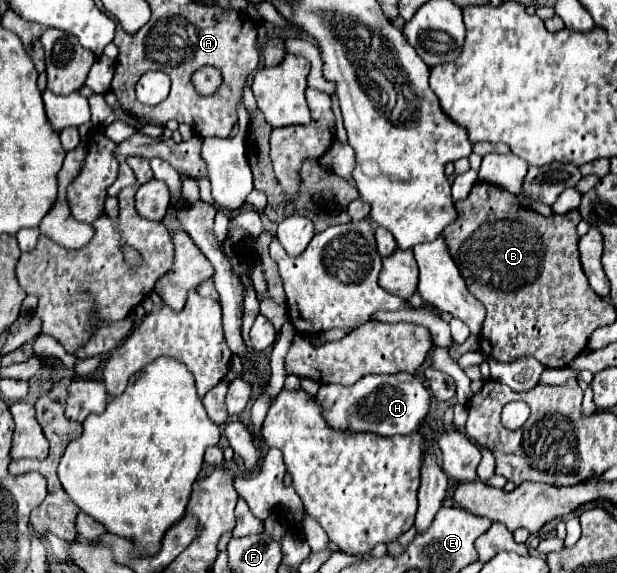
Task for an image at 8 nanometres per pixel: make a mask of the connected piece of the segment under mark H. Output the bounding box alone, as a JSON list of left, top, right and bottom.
[317,372,431,436]

